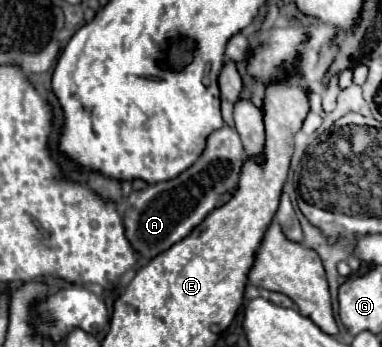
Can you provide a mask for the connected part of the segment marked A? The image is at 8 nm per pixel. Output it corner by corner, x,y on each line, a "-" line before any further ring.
223,126
207,136
203,154
177,178
151,184
139,192
131,192
125,200
123,226
133,250
143,260
151,260
191,234
191,230
199,226
209,212
223,204
225,194
237,186
243,164
245,154
237,130

